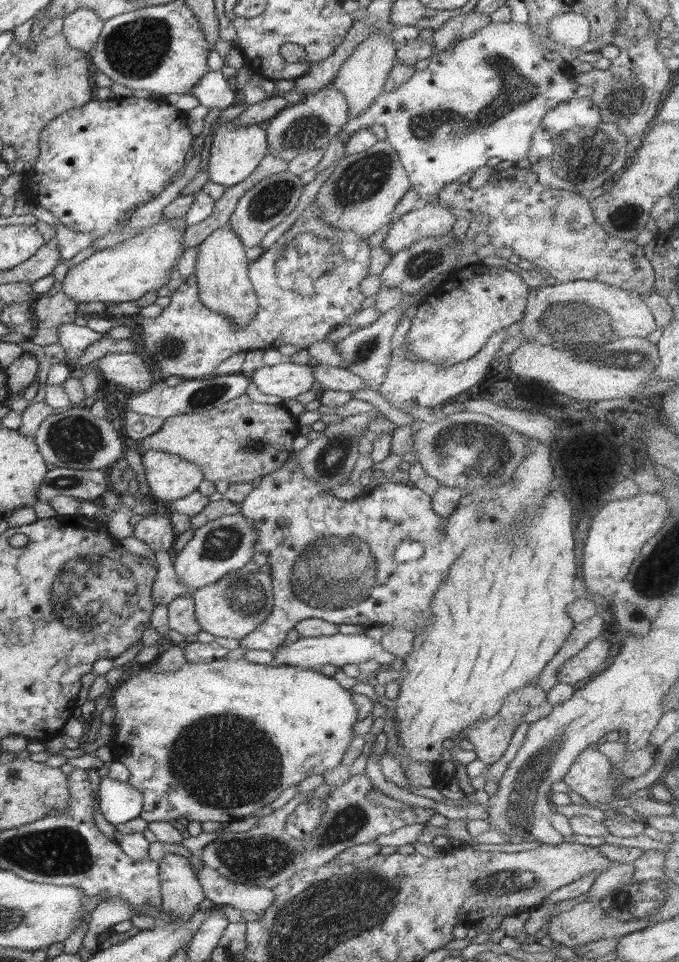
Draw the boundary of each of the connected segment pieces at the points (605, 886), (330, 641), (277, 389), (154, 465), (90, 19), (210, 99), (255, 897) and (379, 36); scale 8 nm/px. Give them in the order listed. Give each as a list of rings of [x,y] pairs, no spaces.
[[[616,862],[608,870],[598,874],[594,884],[588,891],[589,896],[587,901],[592,902],[594,905],[598,904],[601,898],[608,896],[613,890],[628,883],[634,871],[635,868],[632,862]]]
[[[334,634],[317,638],[300,638],[296,642],[289,642],[287,646],[278,647],[275,650],[271,664],[302,667],[303,669],[320,670],[326,664],[343,667],[346,664],[360,664],[366,660],[376,660],[382,665],[396,665],[396,658],[387,650],[384,650],[381,641],[378,643],[370,639],[366,634]]]
[[[288,359],[273,366],[262,364],[250,379],[264,394],[281,396],[283,399],[295,399],[298,394],[317,387],[312,367],[295,364]]]
[[[159,450],[141,452],[150,486],[150,497],[156,503],[172,503],[198,491],[204,479],[197,464],[183,460],[177,454]]]
[[[84,7],[74,10],[64,18],[61,32],[66,35],[72,49],[88,54],[94,49],[104,26],[105,22],[94,11]]]
[[[221,71],[206,73],[190,93],[209,109],[224,110],[236,104],[236,92],[230,88],[230,82]]]
[[[205,864],[196,874],[205,898],[212,900],[216,905],[228,904],[241,911],[250,910],[262,914],[274,902],[275,894],[272,889],[236,884]]]
[[[374,33],[364,43],[356,46],[356,51],[342,64],[330,86],[342,93],[349,106],[349,119],[367,112],[373,102],[384,92],[384,86],[396,60],[399,44],[386,33]]]

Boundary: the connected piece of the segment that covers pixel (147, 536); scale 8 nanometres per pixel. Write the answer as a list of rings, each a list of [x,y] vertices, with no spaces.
[[[159,512],[137,522],[131,539],[141,540],[156,554],[160,551],[172,550],[177,534],[170,518]]]

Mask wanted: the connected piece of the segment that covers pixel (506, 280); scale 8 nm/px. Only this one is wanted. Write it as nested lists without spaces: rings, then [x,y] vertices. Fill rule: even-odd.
[[[477,262],[453,269],[440,286],[418,303],[418,312],[405,337],[405,356],[443,367],[471,359],[495,332],[523,317],[529,292],[524,279],[505,267]]]

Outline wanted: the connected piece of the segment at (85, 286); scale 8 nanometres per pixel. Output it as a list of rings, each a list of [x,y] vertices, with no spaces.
[[[166,220],[144,227],[138,235],[106,249],[95,251],[88,259],[69,267],[62,291],[78,303],[129,302],[144,296],[146,292],[158,292],[170,281],[170,273],[176,270],[183,253],[182,239],[185,229],[172,227]]]

